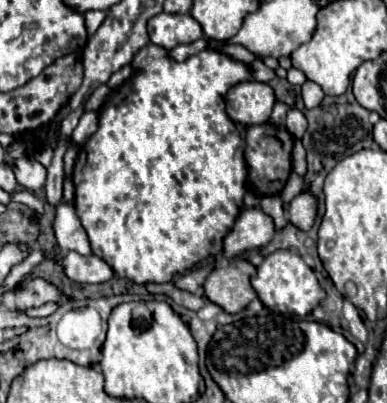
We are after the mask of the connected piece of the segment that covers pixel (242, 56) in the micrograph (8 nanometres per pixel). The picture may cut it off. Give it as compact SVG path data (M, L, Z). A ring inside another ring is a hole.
M225 45L221 51L233 59L246 64L250 64L256 58L254 54L250 53L250 51L242 47L242 45Z

